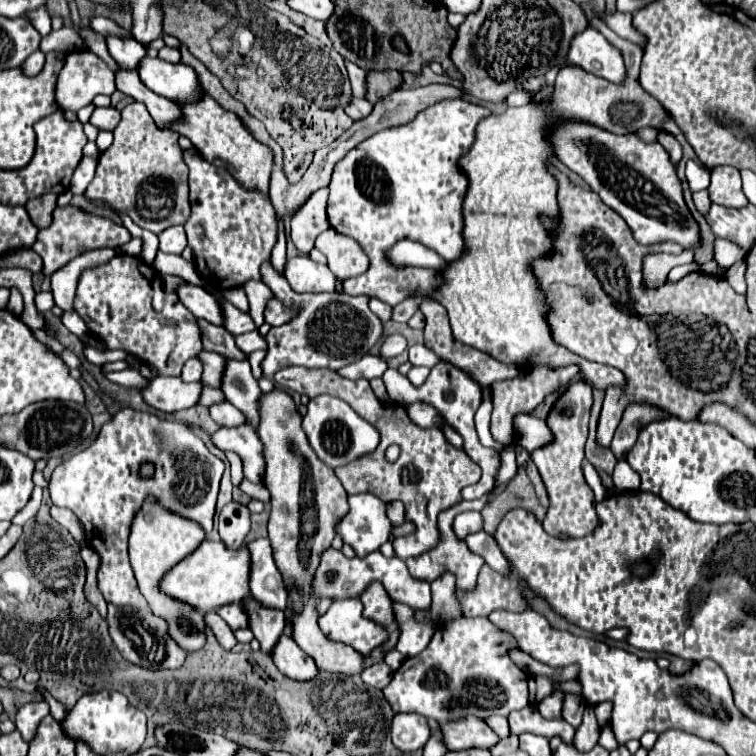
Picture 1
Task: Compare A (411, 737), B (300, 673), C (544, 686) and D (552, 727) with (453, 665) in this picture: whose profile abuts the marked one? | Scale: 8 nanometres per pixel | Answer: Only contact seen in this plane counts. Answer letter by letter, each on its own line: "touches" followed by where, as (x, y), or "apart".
A: touches (413, 712)
B: apart
C: touches (528, 690)
D: touches (518, 709)

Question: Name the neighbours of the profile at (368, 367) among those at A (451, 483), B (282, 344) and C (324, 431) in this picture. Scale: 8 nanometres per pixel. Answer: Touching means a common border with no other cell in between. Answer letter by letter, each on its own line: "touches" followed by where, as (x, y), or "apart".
A: touches (351, 378)
B: touches (352, 363)
C: apart

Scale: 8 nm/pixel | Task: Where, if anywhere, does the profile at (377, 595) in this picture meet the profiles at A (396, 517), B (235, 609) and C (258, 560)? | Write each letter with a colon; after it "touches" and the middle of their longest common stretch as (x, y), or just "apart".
A: apart
B: apart
C: apart

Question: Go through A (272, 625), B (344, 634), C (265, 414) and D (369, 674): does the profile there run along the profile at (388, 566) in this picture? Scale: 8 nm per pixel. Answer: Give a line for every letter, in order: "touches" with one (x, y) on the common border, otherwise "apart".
A: apart
B: touches (346, 598)
C: touches (315, 570)
D: apart

